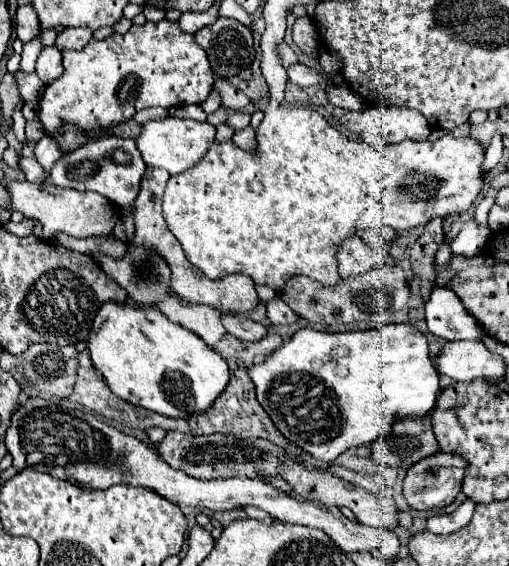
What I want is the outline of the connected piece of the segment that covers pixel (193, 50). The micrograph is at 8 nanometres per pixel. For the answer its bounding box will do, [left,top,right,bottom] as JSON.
[39,19,215,133]

